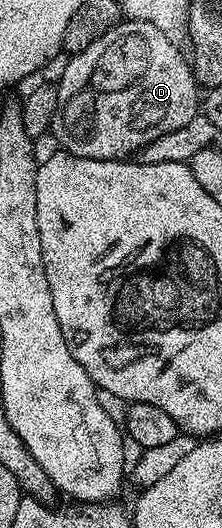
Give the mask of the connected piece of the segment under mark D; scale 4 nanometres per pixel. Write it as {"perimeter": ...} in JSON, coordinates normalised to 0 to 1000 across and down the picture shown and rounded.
{"perimeter":[[[545,38],[459,74],[405,81],[365,100],[311,106],[306,125],[248,163],[252,220],[225,239],[270,265],[266,280],[387,301],[532,305],[626,292],[631,284],[694,271],[802,241],[838,241],[856,225],[892,220],[910,176],[883,170],[892,146],[869,125],[811,102],[779,72],[757,70],[707,47],[653,40]]]}

